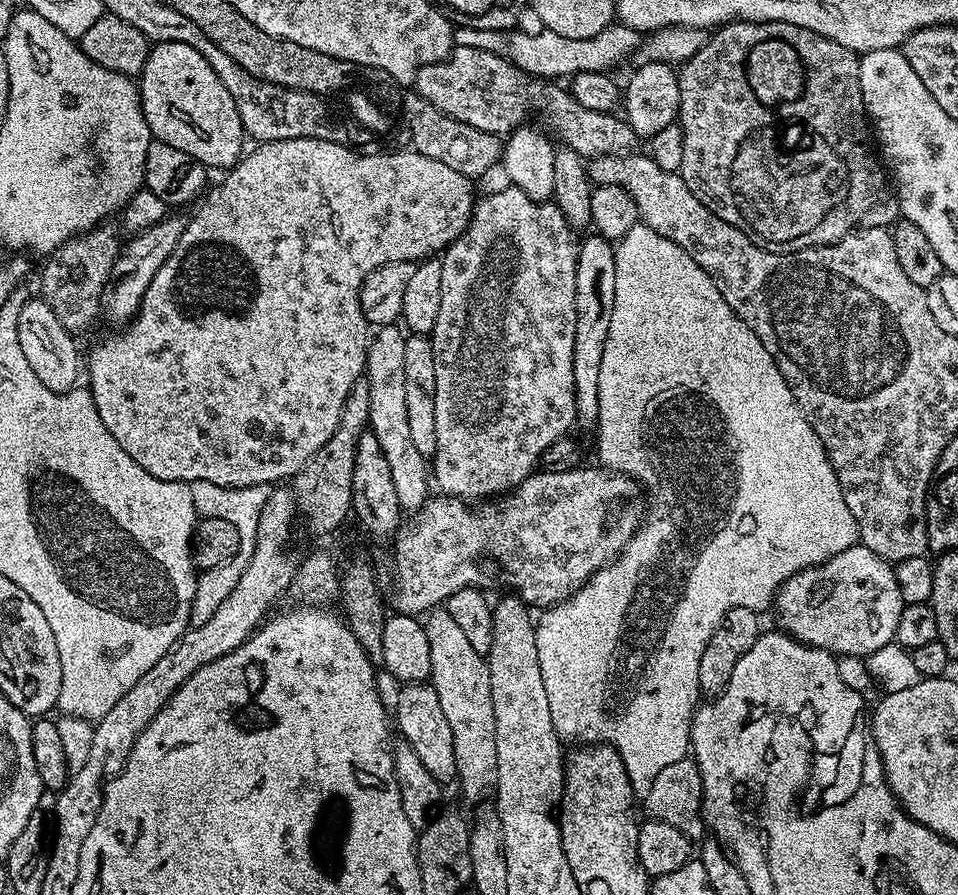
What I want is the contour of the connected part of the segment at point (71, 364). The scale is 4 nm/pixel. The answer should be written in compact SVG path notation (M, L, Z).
M36 298L25 306L16 316L16 329L18 330L18 342L22 346L22 354L26 354L26 362L30 362L30 366L34 370L34 374L38 374L40 381L48 387L51 392L66 393L71 392L77 387L78 381L82 376L82 352L76 349L73 333L66 330L66 326L62 326L62 322L58 318L58 314L54 314L54 310L50 310L50 306L43 298Z

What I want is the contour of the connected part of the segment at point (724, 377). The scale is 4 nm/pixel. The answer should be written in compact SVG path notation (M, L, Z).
M642 222L634 225L630 230L630 234L626 234L618 241L615 245L615 250L614 315L610 318L610 334L606 338L606 350L602 350L602 370L598 370L598 418L596 419L596 424L598 425L598 429L600 428L600 437L596 440L596 448L600 451L599 463L603 467L613 472L620 472L624 476L629 476L631 480L635 480L640 485L641 489L646 493L646 500L650 505L650 511L645 515L640 528L630 538L630 542L624 548L623 552L611 564L599 568L588 579L586 584L582 585L573 596L568 597L565 603L547 609L541 615L544 617L541 620L539 617L535 621L536 645L538 646L538 666L542 666L542 686L546 686L546 699L550 702L550 718L554 722L554 730L559 734L561 741L580 740L576 742L603 742L612 745L612 747L618 750L618 754L626 766L626 774L632 783L633 793L637 797L643 798L650 790L654 778L658 778L658 774L666 766L683 760L689 755L690 745L692 743L692 713L698 707L698 701L701 699L699 696L702 696L702 689L700 687L700 659L710 642L710 634L714 634L714 630L720 625L720 621L723 620L726 613L735 608L750 608L757 614L763 613L763 608L771 609L777 592L780 591L781 586L795 572L800 572L804 568L810 568L813 564L820 564L824 560L829 560L834 554L842 554L842 550L852 548L858 542L858 533L856 523L854 522L854 514L850 514L850 510L842 498L840 483L834 474L832 463L828 460L826 450L822 446L818 434L814 434L810 422L806 422L802 410L798 410L798 406L794 402L794 394L790 394L790 386L786 386L786 378L782 378L782 370L778 370L778 366L774 362L770 350L766 350L766 346L762 346L758 334L754 334L754 330L750 330L750 326L746 326L746 322L742 322L742 318L738 318L738 314L734 314L734 310L730 310L726 298L722 298L718 286L700 269L698 262L694 262L694 258L690 258L690 254L686 254L686 250L682 250L674 242L662 238L662 234L650 230Z

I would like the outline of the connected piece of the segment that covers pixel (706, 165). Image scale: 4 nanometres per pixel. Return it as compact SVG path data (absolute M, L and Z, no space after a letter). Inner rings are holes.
M767 20L761 24L729 22L717 27L711 33L710 38L705 39L702 50L698 50L698 54L694 54L689 60L684 61L678 75L680 78L680 115L678 123L682 130L682 166L679 170L680 177L684 179L686 186L690 186L690 190L698 198L698 202L705 204L714 214L718 214L718 218L722 218L722 222L730 222L730 226L742 230L742 234L746 234L746 238L750 238L750 242L754 242L759 248L765 248L771 252L797 252L803 248L821 248L823 244L837 244L843 236L851 236L859 228L888 228L899 219L900 204L896 197L895 189L881 159L877 156L873 145L870 143L870 121L864 110L862 82L860 81L860 56L857 53L851 52L846 46L838 46L838 42L834 42L822 34L814 34L810 30L806 30L802 26L794 26L790 22L782 22L781 20Z

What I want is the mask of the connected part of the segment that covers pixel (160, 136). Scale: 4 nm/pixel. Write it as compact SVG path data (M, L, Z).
M182 42L156 44L148 53L138 87L148 129L157 141L190 154L193 162L209 170L231 170L240 163L246 133L242 118L238 118L238 106L230 98L230 90L222 86L222 78L214 74L210 62L194 46Z

